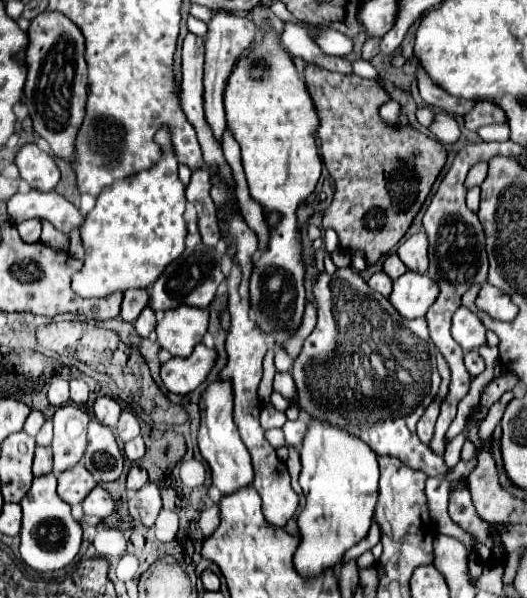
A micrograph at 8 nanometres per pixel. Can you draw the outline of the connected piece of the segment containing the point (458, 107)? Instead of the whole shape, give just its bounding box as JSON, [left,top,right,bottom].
[417,70,477,116]

